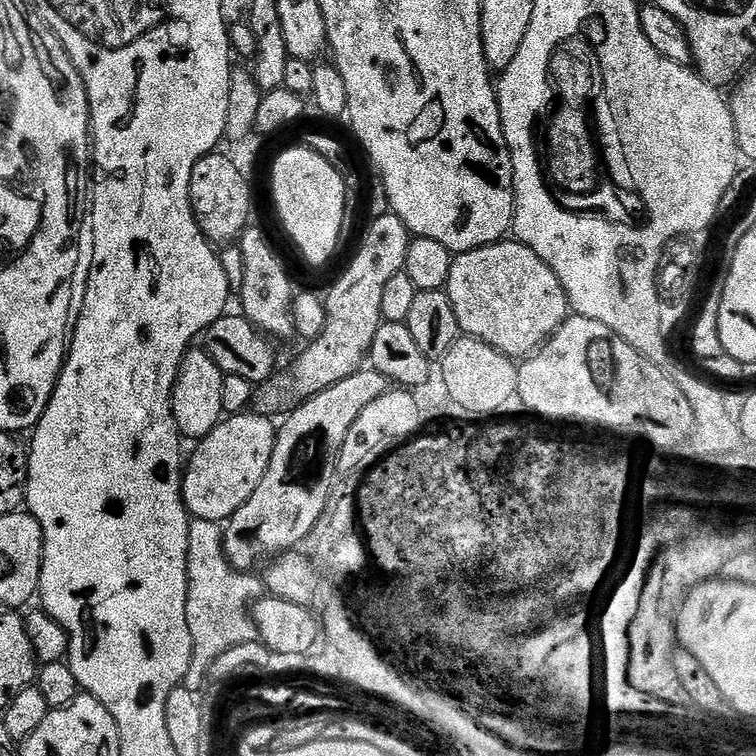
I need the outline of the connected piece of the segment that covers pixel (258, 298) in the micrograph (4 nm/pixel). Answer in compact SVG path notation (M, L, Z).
M249 226L239 237L238 246L242 250L242 266L246 275L242 277L242 290L238 293L238 300L242 307L242 314L255 324L261 332L269 337L292 336L292 302L294 289L292 280L288 277L288 268L280 261L278 253L272 249L268 236L260 228Z

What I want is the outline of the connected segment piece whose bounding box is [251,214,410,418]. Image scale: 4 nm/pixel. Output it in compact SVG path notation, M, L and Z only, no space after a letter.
M391 214L380 216L364 232L364 241L356 252L356 257L348 264L348 269L337 278L323 297L325 308L325 328L319 337L307 345L308 349L292 364L292 372L277 371L266 383L255 389L251 407L260 416L269 418L293 412L299 404L309 400L314 394L326 390L326 386L334 386L334 382L342 382L342 378L350 378L350 374L359 372L365 367L366 357L372 351L374 334L378 334L382 323L382 286L399 272L403 272L406 262L406 250L410 233L402 218Z

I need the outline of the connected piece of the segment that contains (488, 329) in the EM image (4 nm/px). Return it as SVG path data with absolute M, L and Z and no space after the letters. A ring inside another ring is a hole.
M505 238L497 244L487 244L469 252L459 253L450 266L446 291L450 306L454 306L461 333L486 342L504 356L513 358L531 356L548 337L559 330L570 315L562 282L558 282L554 270L550 270L550 266L546 266L546 262L542 262L542 258L538 258L538 254L530 250L530 246L521 244L515 238Z

